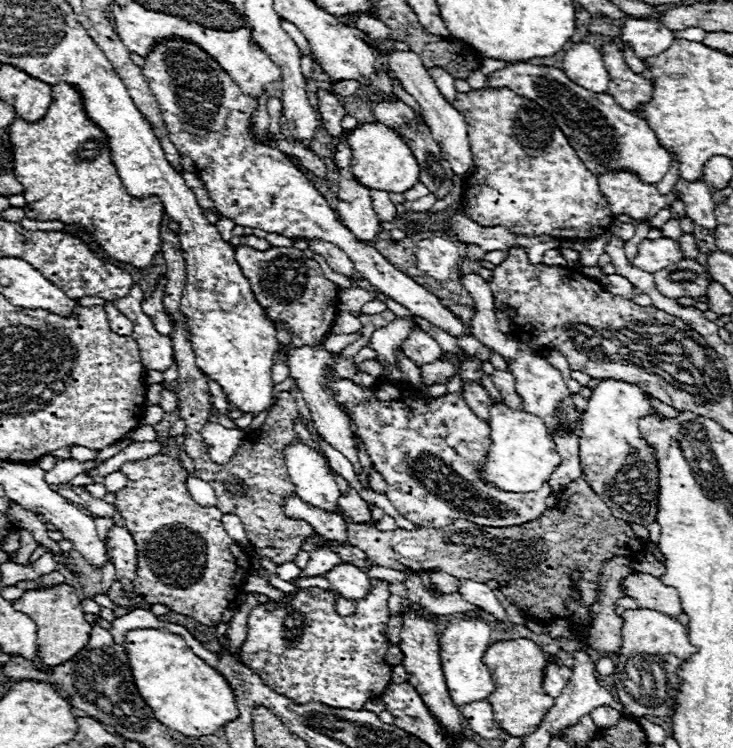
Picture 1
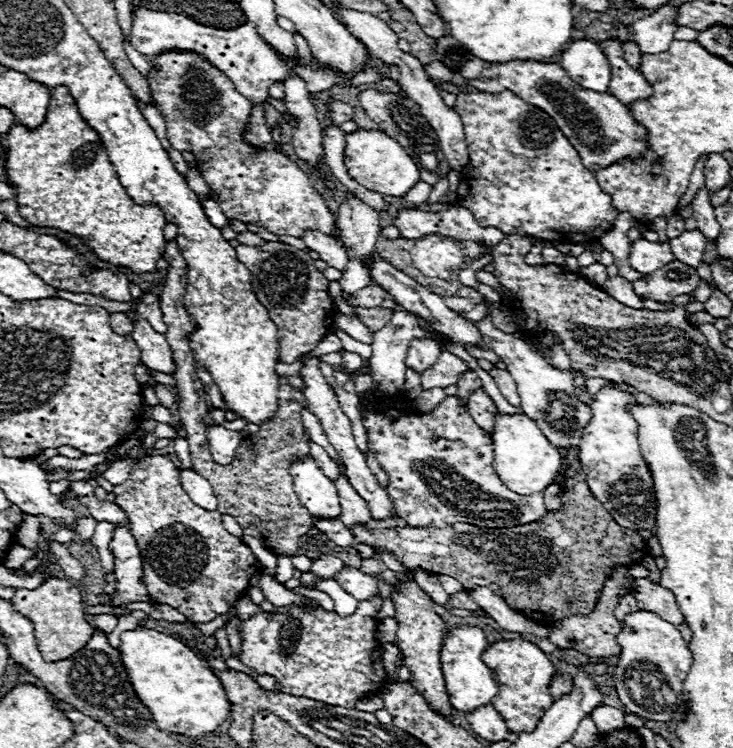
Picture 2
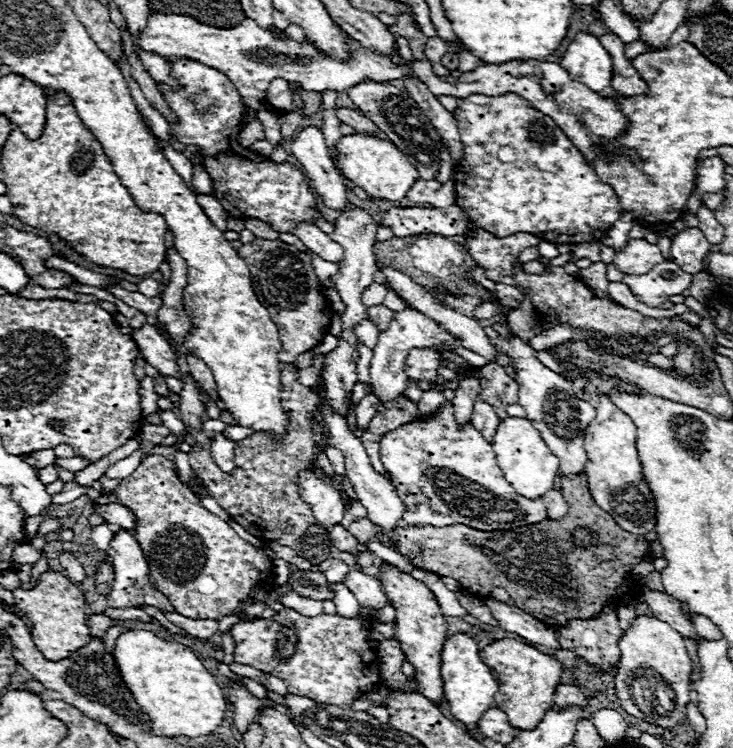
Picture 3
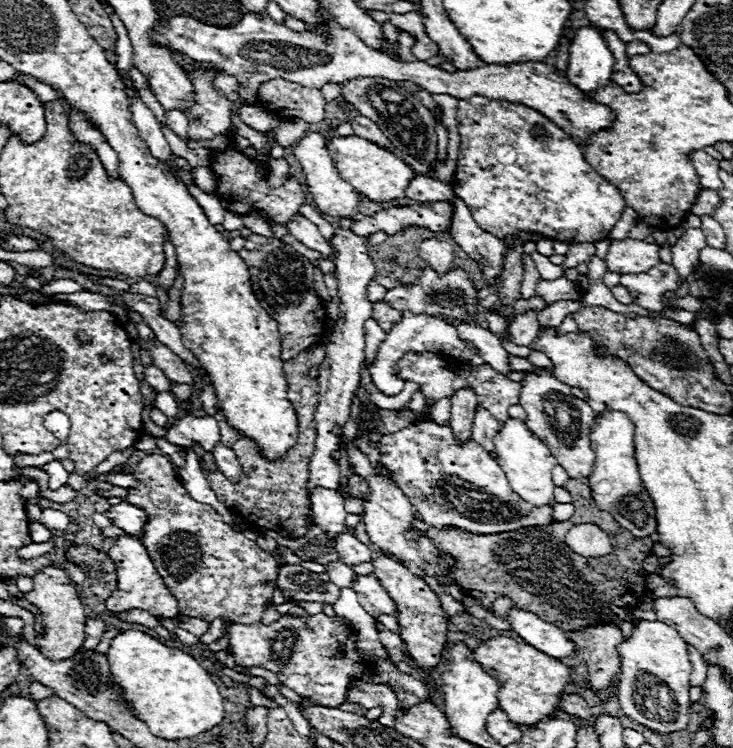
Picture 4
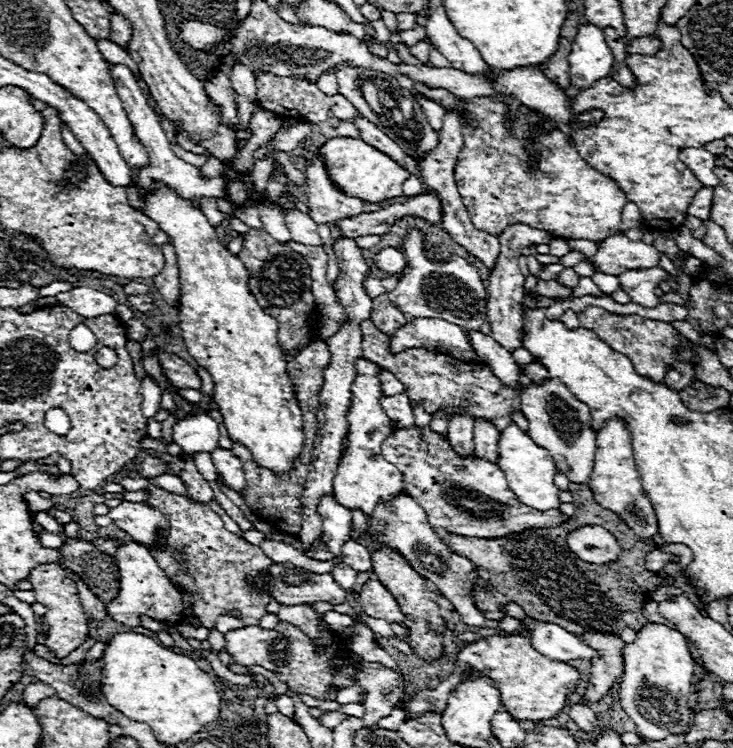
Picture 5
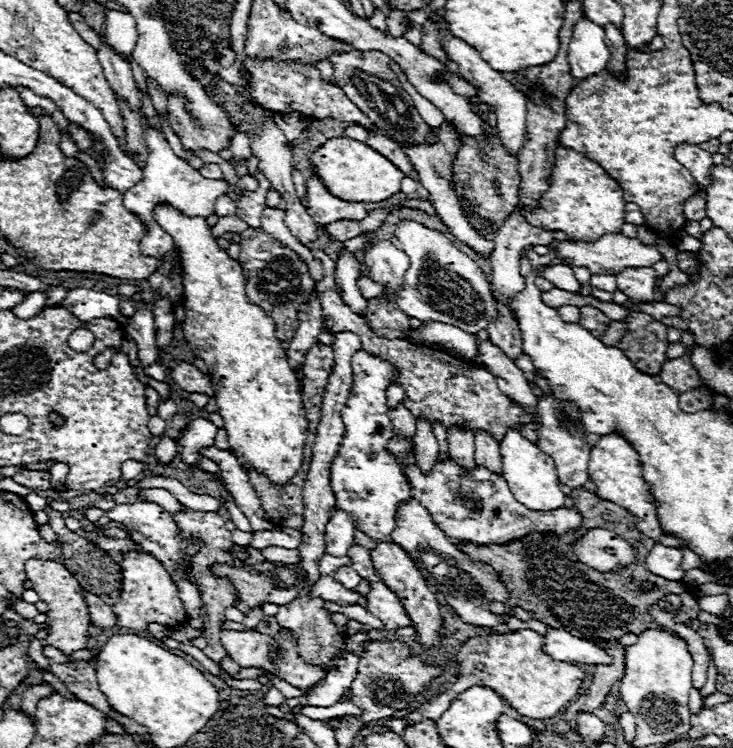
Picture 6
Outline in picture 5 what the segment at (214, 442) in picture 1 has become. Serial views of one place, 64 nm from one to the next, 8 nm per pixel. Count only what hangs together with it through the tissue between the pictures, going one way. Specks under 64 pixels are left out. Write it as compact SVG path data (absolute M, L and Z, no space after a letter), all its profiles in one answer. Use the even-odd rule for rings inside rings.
M218 446L216 450L210 452L210 458L212 458L214 466L218 468L220 476L224 478L224 482L230 484L232 490L242 490L246 486L242 462L238 456L234 456L230 450L224 450Z

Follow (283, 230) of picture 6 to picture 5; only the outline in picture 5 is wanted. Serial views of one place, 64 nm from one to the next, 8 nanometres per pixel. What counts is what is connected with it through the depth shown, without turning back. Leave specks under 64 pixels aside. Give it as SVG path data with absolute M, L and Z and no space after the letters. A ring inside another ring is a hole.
M262 204L260 206L260 220L264 224L264 230L278 242L288 242L290 240L290 232L284 224L284 216L280 214L278 208L270 206L270 204Z

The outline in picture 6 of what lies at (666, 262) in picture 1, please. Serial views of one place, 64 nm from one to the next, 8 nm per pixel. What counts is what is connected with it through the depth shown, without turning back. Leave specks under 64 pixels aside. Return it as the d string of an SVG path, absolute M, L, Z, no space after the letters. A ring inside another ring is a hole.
M608 234L602 236L600 240L588 244L588 242L562 242L562 240L554 240L550 244L550 248L558 250L558 258L568 258L572 260L570 266L586 266L592 274L616 274L622 272L624 268L648 268L654 266L656 262L662 260L662 254L648 244L642 244L636 238L626 238L622 234Z

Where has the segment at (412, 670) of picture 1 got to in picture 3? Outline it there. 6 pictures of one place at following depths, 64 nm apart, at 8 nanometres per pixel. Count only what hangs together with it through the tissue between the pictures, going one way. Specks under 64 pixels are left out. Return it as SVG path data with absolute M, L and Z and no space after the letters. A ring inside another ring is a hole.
M384 564L380 572L380 580L382 580L388 600L396 608L396 636L394 638L400 642L400 648L406 654L406 660L414 666L414 680L418 684L418 692L422 696L428 696L428 700L432 700L434 704L438 704L444 700L442 676L440 676L440 652L448 634L448 622L444 620L434 594L420 580L388 564Z

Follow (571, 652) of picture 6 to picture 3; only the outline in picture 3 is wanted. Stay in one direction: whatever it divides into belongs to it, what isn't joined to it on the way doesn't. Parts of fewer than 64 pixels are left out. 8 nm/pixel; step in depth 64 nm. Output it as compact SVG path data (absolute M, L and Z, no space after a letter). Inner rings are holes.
M484 596L484 598L480 598L480 602L492 610L492 616L498 620L500 628L526 638L530 644L538 644L538 646L548 646L552 650L560 650L560 646L556 642L556 632L548 624L532 618L530 614L526 614L520 608L502 604L502 602L494 600L492 596Z

